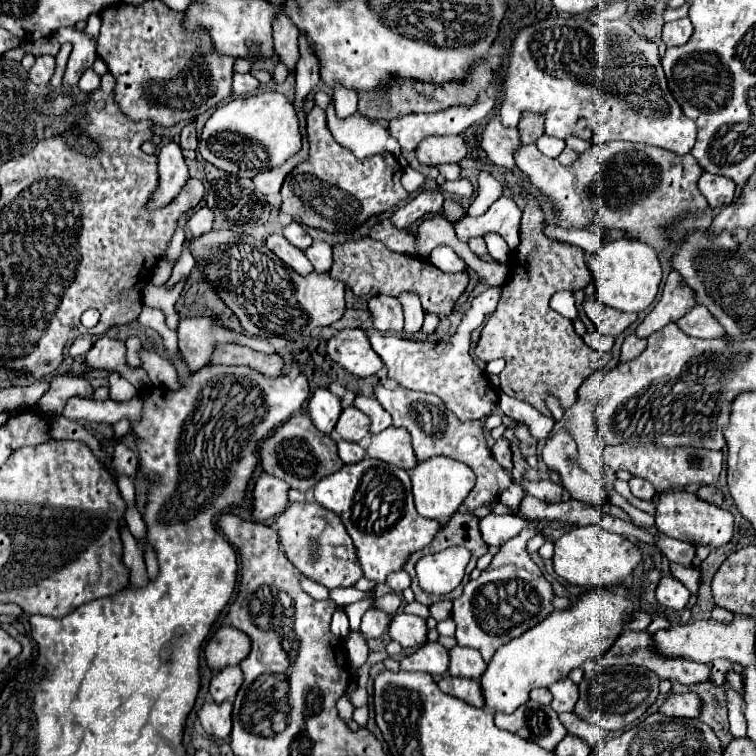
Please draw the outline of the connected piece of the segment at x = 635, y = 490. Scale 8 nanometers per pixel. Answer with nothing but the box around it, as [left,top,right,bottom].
[629,477,657,501]

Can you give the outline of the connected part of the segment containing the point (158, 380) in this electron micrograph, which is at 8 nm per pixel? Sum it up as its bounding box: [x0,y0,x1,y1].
[141,349,177,389]

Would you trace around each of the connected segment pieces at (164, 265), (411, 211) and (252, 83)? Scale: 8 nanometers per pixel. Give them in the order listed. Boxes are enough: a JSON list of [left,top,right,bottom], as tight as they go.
[[151,261,171,285],[391,189,443,227],[233,73,259,97]]

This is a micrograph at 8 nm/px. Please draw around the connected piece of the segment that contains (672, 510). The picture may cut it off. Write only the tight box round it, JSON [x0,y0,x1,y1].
[655,491,733,547]

